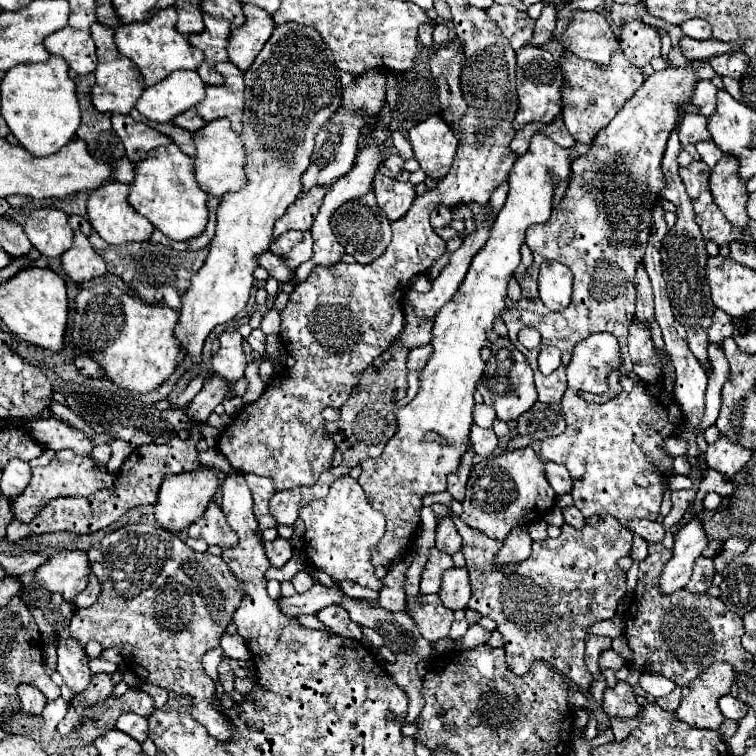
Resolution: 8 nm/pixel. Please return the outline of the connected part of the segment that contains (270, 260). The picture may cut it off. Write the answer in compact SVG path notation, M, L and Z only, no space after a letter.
M269 250L261 254L261 266L269 272L269 276L277 278L281 284L283 282L289 282L293 278L293 270L287 264L287 260L283 256L279 256L279 254L269 252Z

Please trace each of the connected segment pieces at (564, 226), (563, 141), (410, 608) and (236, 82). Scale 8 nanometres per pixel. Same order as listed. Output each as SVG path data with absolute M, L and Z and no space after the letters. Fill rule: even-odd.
M665 68L661 72L655 72L653 76L649 76L643 86L633 94L633 98L627 100L627 104L617 112L617 116L611 120L611 124L607 124L593 140L593 152L587 152L585 156L579 156L573 162L573 176L571 182L567 186L567 194L565 198L559 202L557 208L553 208L553 214L549 218L547 224L541 226L533 226L527 232L527 240L525 244L531 248L533 252L533 264L527 270L525 282L521 284L523 296L519 300L519 308L517 310L507 310L503 318L507 330L509 330L509 340L513 342L515 348L519 348L527 362L531 364L533 372L535 372L535 386L539 392L539 400L545 404L559 404L561 396L567 390L567 376L565 376L565 368L571 362L571 354L575 344L579 344L581 340L589 338L595 332L611 332L615 334L619 340L621 358L624 361L630 360L626 358L627 352L627 336L629 336L629 326L633 324L633 316L635 316L635 272L637 266L643 264L643 256L645 256L645 248L647 242L651 238L651 230L653 230L653 206L661 204L661 190L665 188L665 176L661 170L661 160L663 160L663 152L669 140L671 130L677 124L677 106L685 104L691 94L693 88L697 84L697 78L693 74L693 68ZM545 260L557 260L561 264L565 264L573 276L575 276L575 290L573 290L573 298L569 308L565 308L563 312L551 312L543 306L539 292L537 292L537 282L539 282L539 266ZM523 328L535 328L541 334L541 346L555 346L563 352L563 362L561 366L549 374L543 376L537 368L537 358L539 358L539 350L525 350L519 342L517 342L517 332Z
M561 118L554 120L548 125L549 128L543 128L543 130L549 133L549 137L556 144L561 144L561 146L575 146L575 140L573 140L571 134L567 132L567 128L565 128L565 124Z
M437 594L415 600L407 598L407 612L417 622L421 636L429 642L445 638L453 624L453 610L445 608Z
M221 62L215 66L217 72L225 78L221 86L207 86L207 96L195 108L205 122L213 122L217 118L229 118L231 128L241 132L241 118L245 110L245 80L243 72L237 70L231 62Z

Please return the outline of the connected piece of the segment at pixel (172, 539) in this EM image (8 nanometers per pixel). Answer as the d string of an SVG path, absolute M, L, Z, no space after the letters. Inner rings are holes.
M129 524L107 534L89 552L89 564L101 582L101 594L89 608L77 608L69 632L79 644L99 642L103 648L119 648L125 666L143 682L151 682L169 692L169 698L191 698L191 718L205 726L213 738L227 742L233 740L237 728L229 725L225 716L213 708L215 682L205 674L201 658L205 652L219 646L225 628L231 624L235 610L239 608L245 592L243 582L227 568L223 558L211 556L209 552L191 550L177 534L151 526L151 524Z

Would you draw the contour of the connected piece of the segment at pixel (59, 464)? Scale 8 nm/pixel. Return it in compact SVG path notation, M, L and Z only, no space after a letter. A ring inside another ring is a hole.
M61 450L55 454L49 466L45 468L33 468L33 480L25 488L21 496L17 496L11 502L13 514L21 518L23 522L29 522L49 500L59 498L59 496L93 496L105 488L113 488L115 484L115 474L111 472L101 472L101 468L89 458L89 456L79 456L69 450Z

